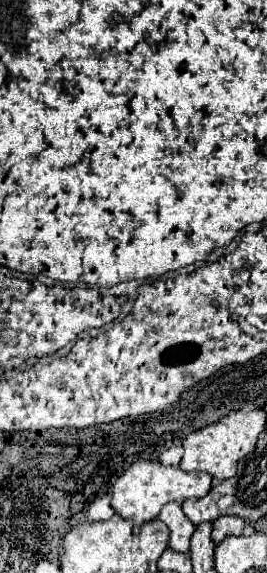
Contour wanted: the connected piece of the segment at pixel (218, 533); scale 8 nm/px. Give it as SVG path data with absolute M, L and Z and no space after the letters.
M230 515L218 517L212 523L212 541L220 543L226 535L242 535L242 529L244 529L244 519L230 517Z

